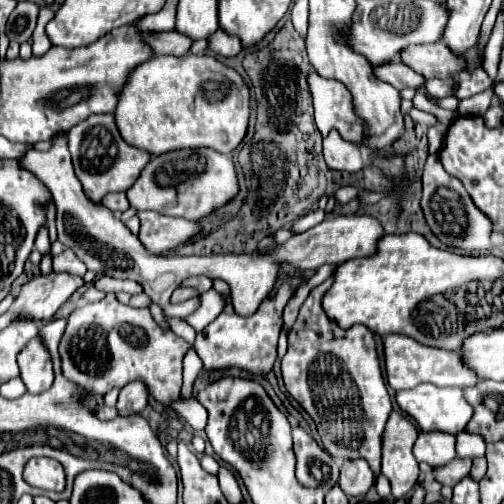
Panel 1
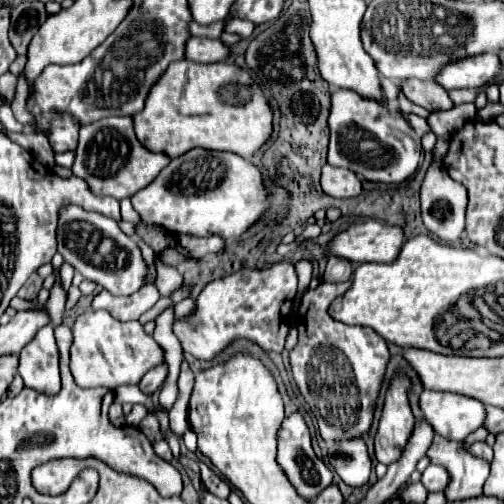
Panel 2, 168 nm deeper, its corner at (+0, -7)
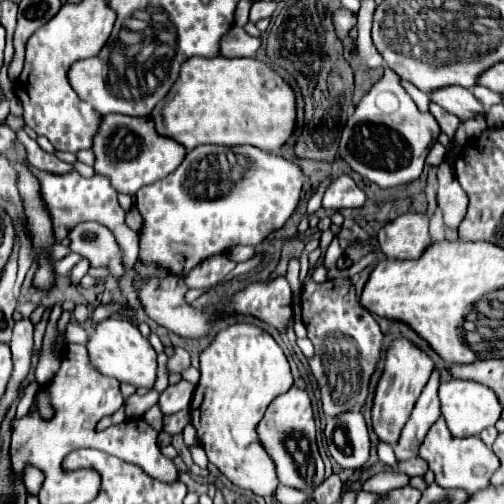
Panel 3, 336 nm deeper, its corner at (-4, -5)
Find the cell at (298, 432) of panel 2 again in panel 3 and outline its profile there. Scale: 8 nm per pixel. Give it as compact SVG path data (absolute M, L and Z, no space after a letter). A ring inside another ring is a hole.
M293 384L289 392L277 396L269 404L269 408L265 410L265 416L257 424L257 436L265 452L269 454L269 458L275 462L281 484L303 490L303 492L311 492L323 482L325 468L315 442L313 408L311 408L309 394L303 388Z

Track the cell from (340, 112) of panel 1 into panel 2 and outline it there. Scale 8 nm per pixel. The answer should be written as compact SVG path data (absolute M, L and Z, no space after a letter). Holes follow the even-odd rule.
M335 90L331 94L329 130L331 140L327 162L339 168L351 168L365 180L399 184L419 166L419 142L415 140L415 132L407 118L401 112L393 116L385 104L365 100L351 90Z

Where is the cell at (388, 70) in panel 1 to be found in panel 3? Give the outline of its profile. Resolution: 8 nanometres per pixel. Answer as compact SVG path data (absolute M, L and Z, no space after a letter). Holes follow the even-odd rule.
M449 86L445 90L437 90L437 94L431 94L431 100L445 108L447 112L455 114L459 120L469 120L477 114L483 114L483 104L471 94L471 90L461 86Z

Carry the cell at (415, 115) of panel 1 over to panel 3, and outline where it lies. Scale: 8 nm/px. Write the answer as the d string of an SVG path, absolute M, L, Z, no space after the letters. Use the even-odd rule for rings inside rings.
M431 102L429 104L429 110L431 110L431 114L437 118L437 122L441 122L441 130L449 136L449 140L453 140L453 136L455 136L455 130L457 130L457 126L459 126L459 118L457 116L453 116L453 114L449 114L447 110L443 110L441 106L437 106L435 102Z

